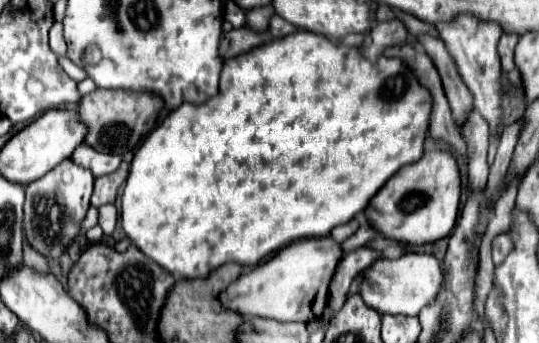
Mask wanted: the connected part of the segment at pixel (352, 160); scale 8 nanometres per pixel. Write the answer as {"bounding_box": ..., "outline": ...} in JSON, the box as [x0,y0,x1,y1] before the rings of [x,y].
{"bounding_box":[121,31,427,279],"outline":[[[297,31],[281,39],[265,41],[263,45],[257,45],[251,51],[241,53],[233,59],[225,59],[219,81],[219,93],[213,99],[205,101],[199,107],[183,103],[179,109],[171,111],[163,119],[163,123],[145,137],[143,145],[137,149],[133,157],[131,171],[125,183],[121,225],[131,243],[137,245],[137,249],[141,249],[153,261],[157,261],[163,269],[179,273],[183,279],[207,277],[209,271],[229,261],[253,267],[287,243],[307,237],[325,237],[333,227],[351,221],[357,213],[361,213],[367,207],[369,199],[381,189],[381,185],[385,185],[385,181],[393,173],[397,173],[403,165],[421,159],[427,131],[427,87],[419,83],[417,75],[401,59],[379,57],[377,61],[367,61],[359,47],[335,45],[327,37],[321,37],[317,33]]]}

